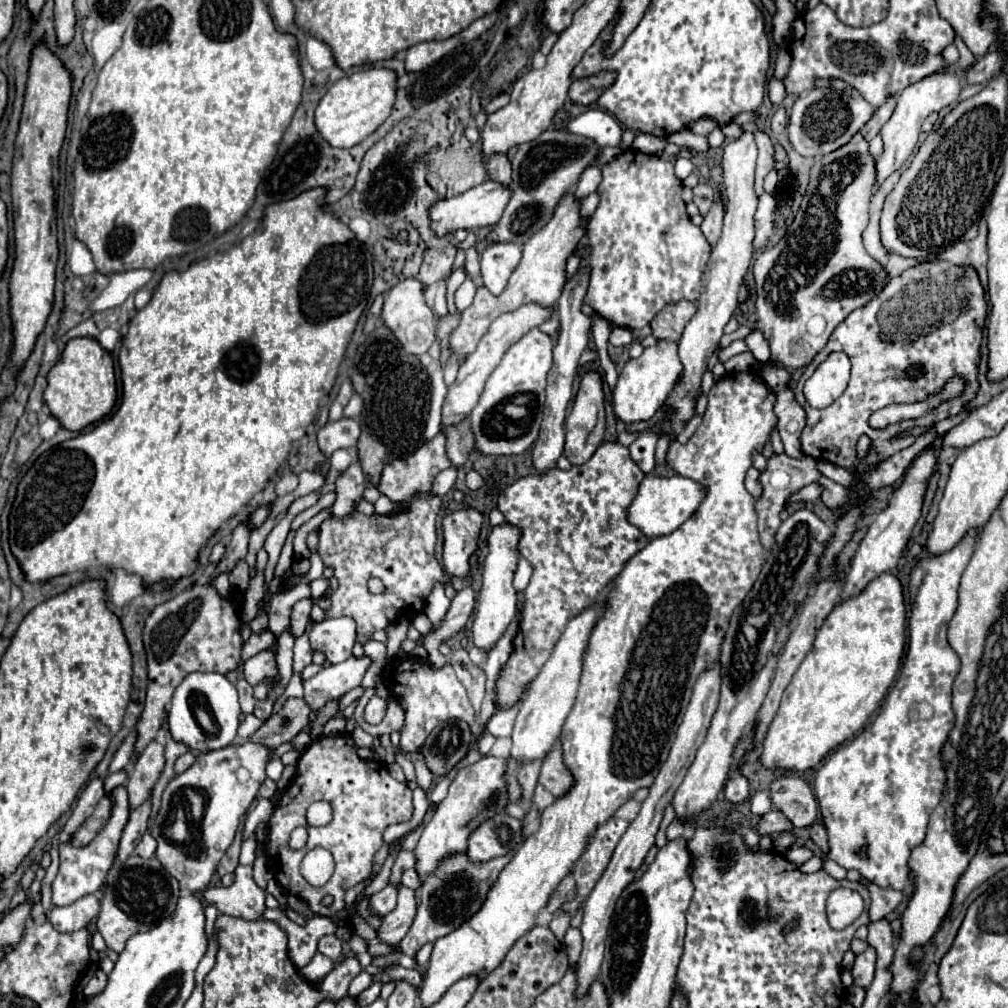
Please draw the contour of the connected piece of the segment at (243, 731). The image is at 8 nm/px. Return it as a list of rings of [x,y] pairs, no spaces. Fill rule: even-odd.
[[[249,714],[245,716],[245,720],[239,724],[239,738],[247,740],[253,736],[253,732],[257,732],[257,728],[261,728],[263,720],[259,720],[255,714]]]

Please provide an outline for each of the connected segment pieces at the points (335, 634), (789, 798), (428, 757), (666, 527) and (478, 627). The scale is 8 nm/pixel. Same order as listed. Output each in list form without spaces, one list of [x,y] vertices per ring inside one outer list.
[[[341,616],[341,618],[327,618],[313,626],[311,630],[311,648],[323,650],[327,654],[327,660],[337,664],[351,656],[351,648],[355,644],[355,626],[353,618]]]
[[[781,776],[769,786],[771,802],[781,810],[795,828],[811,826],[817,818],[817,800],[809,784],[797,776]]]
[[[447,720],[437,724],[423,744],[423,756],[429,770],[437,776],[447,776],[465,756],[469,742],[471,730],[465,720]]]
[[[647,474],[639,486],[639,492],[629,506],[629,522],[635,524],[647,538],[659,538],[675,532],[693,512],[699,508],[701,500],[705,498],[705,484],[697,484],[697,480],[689,480],[685,476],[661,478]]]
[[[503,524],[493,528],[489,534],[489,554],[483,564],[483,586],[477,598],[477,612],[473,620],[473,644],[481,648],[483,652],[491,652],[497,642],[503,638],[507,626],[513,622],[517,614],[517,598],[515,598],[515,588],[511,584],[519,552],[517,552],[517,542],[519,542],[519,530],[511,524]]]

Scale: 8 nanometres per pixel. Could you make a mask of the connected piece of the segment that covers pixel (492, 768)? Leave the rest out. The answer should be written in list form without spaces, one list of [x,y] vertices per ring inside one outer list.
[[[483,756],[479,762],[469,764],[459,770],[455,780],[449,786],[449,792],[445,800],[437,806],[431,822],[425,826],[419,844],[415,848],[417,866],[421,878],[431,874],[441,858],[445,858],[451,852],[463,852],[467,848],[469,836],[473,834],[473,828],[479,828],[485,820],[505,814],[505,808],[509,804],[507,794],[507,758],[495,758],[495,756]]]

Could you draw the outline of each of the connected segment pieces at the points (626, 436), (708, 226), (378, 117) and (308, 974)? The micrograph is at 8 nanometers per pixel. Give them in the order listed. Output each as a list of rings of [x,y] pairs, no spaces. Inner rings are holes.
[[[616,419],[616,431],[617,441],[626,447],[633,443],[637,439],[637,436],[641,434],[638,432],[629,433],[626,430],[626,425],[618,419]]]
[[[723,194],[713,200],[713,206],[711,210],[707,212],[703,224],[701,224],[701,230],[703,234],[707,236],[707,240],[711,242],[711,246],[717,242],[717,238],[721,236],[721,226],[723,226],[723,214],[725,214],[725,206],[723,206]]]
[[[367,68],[337,80],[321,98],[315,110],[315,124],[321,136],[337,148],[351,148],[373,134],[391,114],[397,94],[397,72],[389,68]]]
[[[315,954],[313,960],[309,962],[309,966],[301,968],[299,974],[301,974],[305,980],[315,982],[315,980],[323,978],[323,976],[325,976],[327,972],[331,972],[331,970],[333,970],[333,960],[329,960],[329,958],[323,956],[323,954]]]

